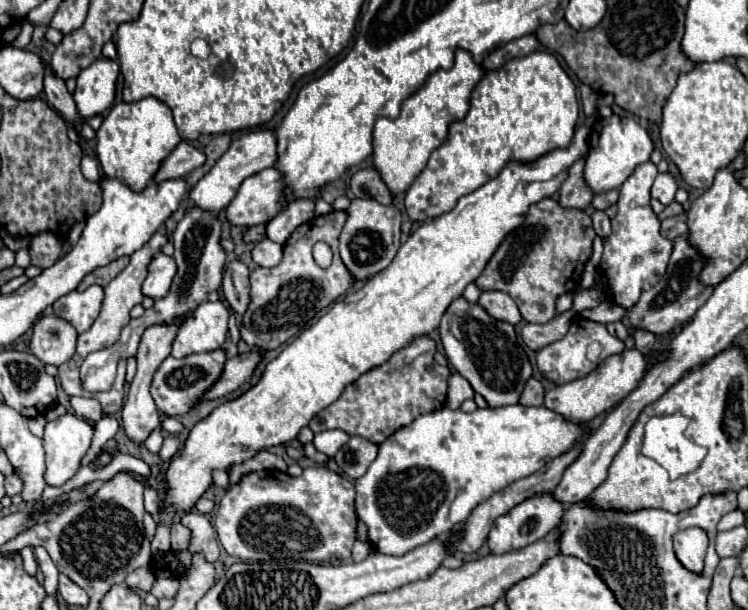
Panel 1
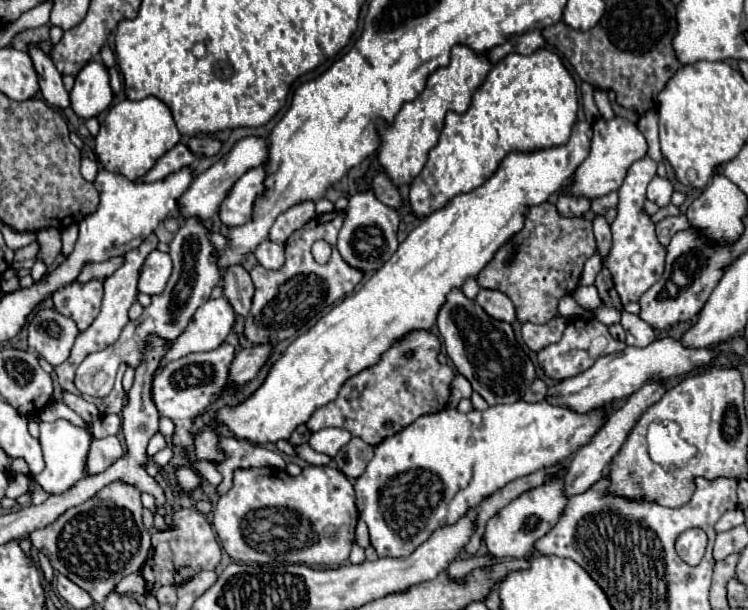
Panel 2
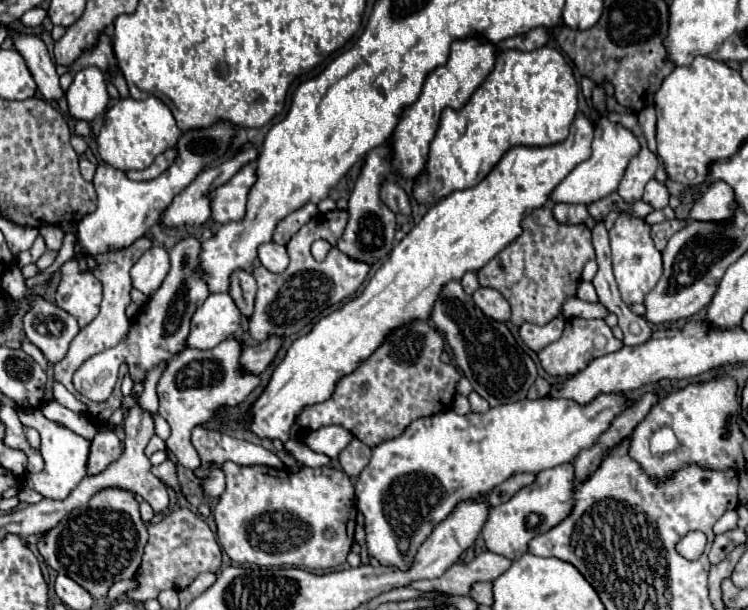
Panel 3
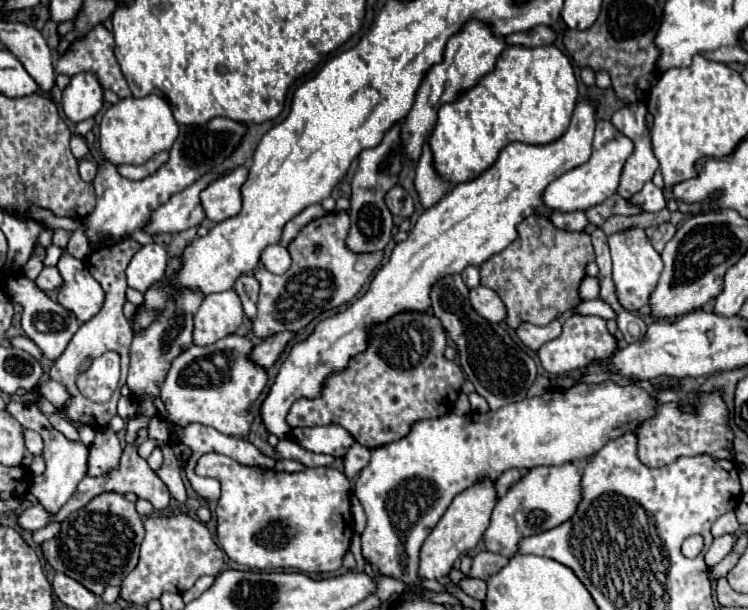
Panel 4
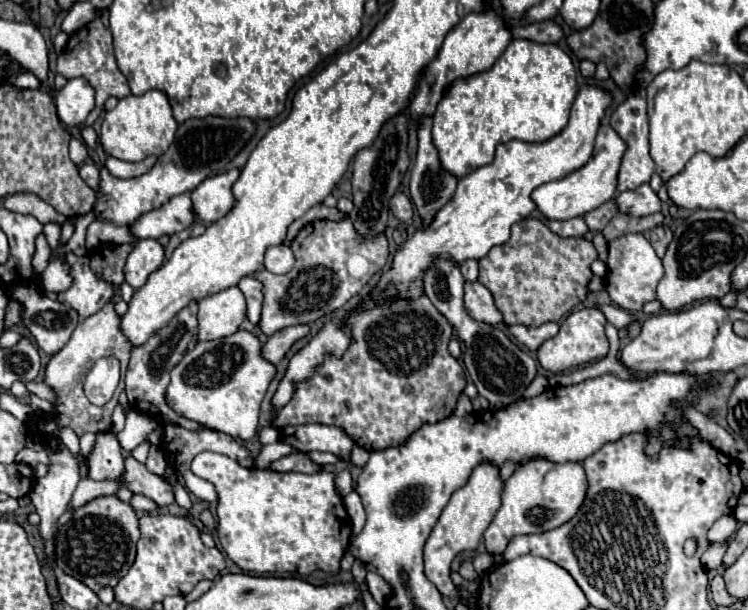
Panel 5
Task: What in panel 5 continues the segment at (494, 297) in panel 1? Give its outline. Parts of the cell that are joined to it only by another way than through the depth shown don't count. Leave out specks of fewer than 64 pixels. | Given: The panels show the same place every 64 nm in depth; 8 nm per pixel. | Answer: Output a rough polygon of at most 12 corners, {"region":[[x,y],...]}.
{"region":[[480,282],[466,284],[464,302],[476,320],[502,322],[492,292]]}

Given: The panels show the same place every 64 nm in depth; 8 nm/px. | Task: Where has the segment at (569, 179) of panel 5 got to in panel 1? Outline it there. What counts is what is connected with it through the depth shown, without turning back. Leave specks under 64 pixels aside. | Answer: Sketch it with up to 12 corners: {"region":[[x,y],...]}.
{"region":[[598,118],[584,168],[594,194],[620,188],[650,160],[648,130]]}

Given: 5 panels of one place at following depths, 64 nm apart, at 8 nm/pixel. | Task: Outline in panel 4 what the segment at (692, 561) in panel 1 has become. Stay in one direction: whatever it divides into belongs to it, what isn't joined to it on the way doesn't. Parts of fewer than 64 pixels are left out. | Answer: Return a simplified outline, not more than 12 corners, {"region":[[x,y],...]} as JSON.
{"region":[[700,534],[688,536],[682,544],[686,558],[696,558],[704,548]]}

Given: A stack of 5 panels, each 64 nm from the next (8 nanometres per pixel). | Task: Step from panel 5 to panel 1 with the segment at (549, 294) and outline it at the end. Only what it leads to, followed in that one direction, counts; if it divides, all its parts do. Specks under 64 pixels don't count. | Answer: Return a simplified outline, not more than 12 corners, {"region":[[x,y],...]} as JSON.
{"region":[[554,198],[504,238],[480,290],[530,323],[556,314],[592,256],[592,220]]}

